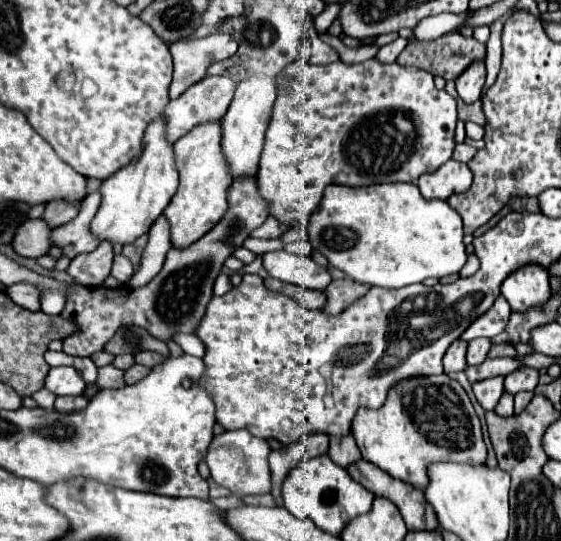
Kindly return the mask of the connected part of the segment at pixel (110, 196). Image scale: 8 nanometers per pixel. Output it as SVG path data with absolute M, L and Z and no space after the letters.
M164 117L154 121L144 135L142 141L142 155L138 159L132 159L126 167L110 175L100 185L102 203L96 213L96 217L90 223L90 231L100 239L108 243L118 245L130 245L148 229L152 223L162 215L162 211L168 207L172 195L178 187L178 171L174 165L174 149L166 141L166 123Z

